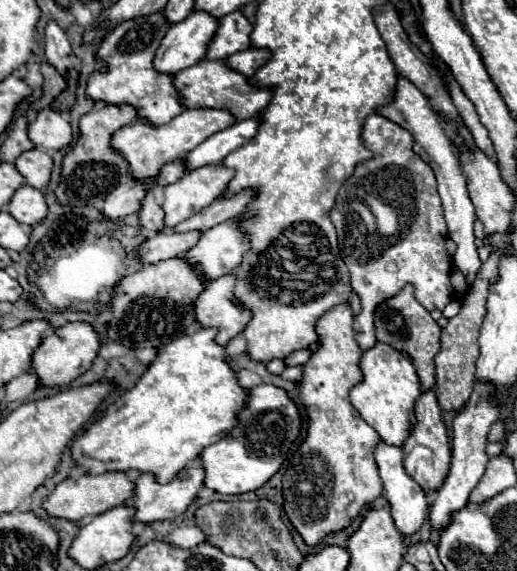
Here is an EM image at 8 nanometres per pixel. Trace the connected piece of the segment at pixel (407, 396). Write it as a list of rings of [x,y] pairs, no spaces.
[[[376,343],[376,347],[372,347],[370,351],[364,351],[360,367],[364,373],[364,381],[350,391],[350,401],[360,411],[362,419],[376,429],[384,443],[400,447],[410,435],[410,429],[414,429],[416,425],[414,403],[422,393],[416,369],[404,353],[384,343]]]

